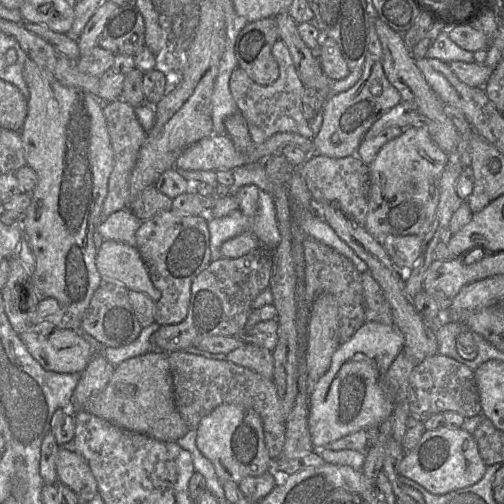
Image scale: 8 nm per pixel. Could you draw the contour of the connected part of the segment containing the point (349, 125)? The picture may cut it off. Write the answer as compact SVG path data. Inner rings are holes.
M366 57L362 74L356 84L345 92L328 98L321 113L323 122L319 132L313 137L317 155L343 158L356 154L364 134L386 112L401 102L399 91L385 76L380 60Z

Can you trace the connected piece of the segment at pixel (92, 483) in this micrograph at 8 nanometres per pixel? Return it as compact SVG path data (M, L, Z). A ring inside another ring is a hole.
M59 447L55 466L58 484L69 487L86 503L98 493L96 479L80 454Z

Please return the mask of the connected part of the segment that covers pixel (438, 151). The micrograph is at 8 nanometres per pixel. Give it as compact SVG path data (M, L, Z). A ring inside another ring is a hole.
M407 127L403 133L387 142L368 165L369 193L368 212L363 225L373 237L381 240L388 235L423 237L429 230L440 199L440 181L448 160L445 153L432 139L428 131Z

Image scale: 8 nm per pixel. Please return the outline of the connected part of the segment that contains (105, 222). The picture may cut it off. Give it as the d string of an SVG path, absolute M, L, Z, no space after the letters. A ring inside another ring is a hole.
M124 208L105 217L96 226L96 233L103 240L113 240L135 246L136 232L141 223L142 221L129 209Z

